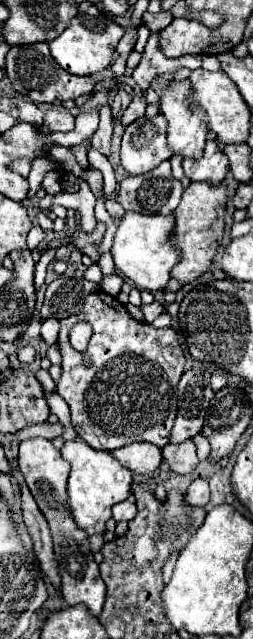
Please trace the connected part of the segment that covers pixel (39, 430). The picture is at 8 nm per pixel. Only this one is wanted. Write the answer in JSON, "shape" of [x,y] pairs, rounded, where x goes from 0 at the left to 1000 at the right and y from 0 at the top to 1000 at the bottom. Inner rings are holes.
{"shape":[[[166,662],[166,665],[134,665],[134,668],[103,668],[87,674],[63,678],[63,687],[87,690],[87,687],[119,687],[119,684],[174,684],[174,687],[221,687],[221,684],[245,684],[253,678],[253,668],[237,662],[221,665],[198,665],[198,662]]]}

